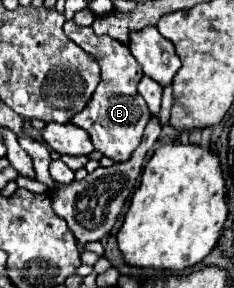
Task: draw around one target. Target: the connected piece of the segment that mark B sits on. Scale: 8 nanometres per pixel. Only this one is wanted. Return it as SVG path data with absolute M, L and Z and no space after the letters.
M66 20L64 32L74 44L78 44L82 50L94 56L98 64L102 66L102 80L92 100L80 114L72 118L72 124L84 128L92 136L94 148L100 150L104 156L112 158L114 162L126 162L130 154L138 148L138 144L142 142L144 128L152 116L146 102L136 90L142 78L142 68L124 44L112 40L110 36L96 36L90 26L84 28L84 26L74 24L74 20Z

